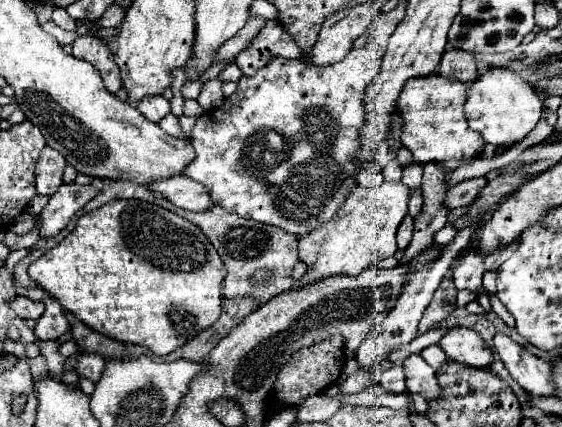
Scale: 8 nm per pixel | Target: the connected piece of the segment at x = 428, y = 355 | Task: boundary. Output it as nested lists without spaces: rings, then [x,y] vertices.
[[[439,344],[425,348],[425,350],[421,352],[421,356],[423,356],[423,360],[425,360],[429,366],[433,366],[433,368],[437,368],[437,370],[441,370],[441,364],[443,364],[443,362],[449,362],[449,358],[439,350]]]

